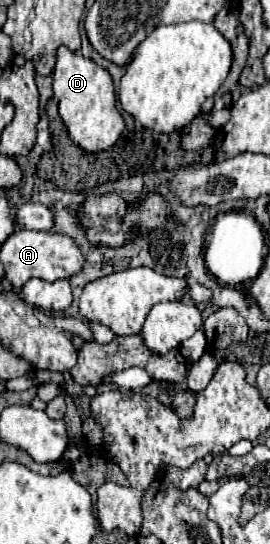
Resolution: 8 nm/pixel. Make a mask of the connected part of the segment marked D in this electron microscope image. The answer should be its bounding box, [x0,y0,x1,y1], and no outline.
[52,47,124,153]

